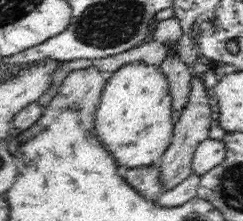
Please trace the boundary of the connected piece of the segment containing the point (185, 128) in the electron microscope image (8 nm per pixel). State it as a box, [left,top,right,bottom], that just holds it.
[157,77,214,190]

